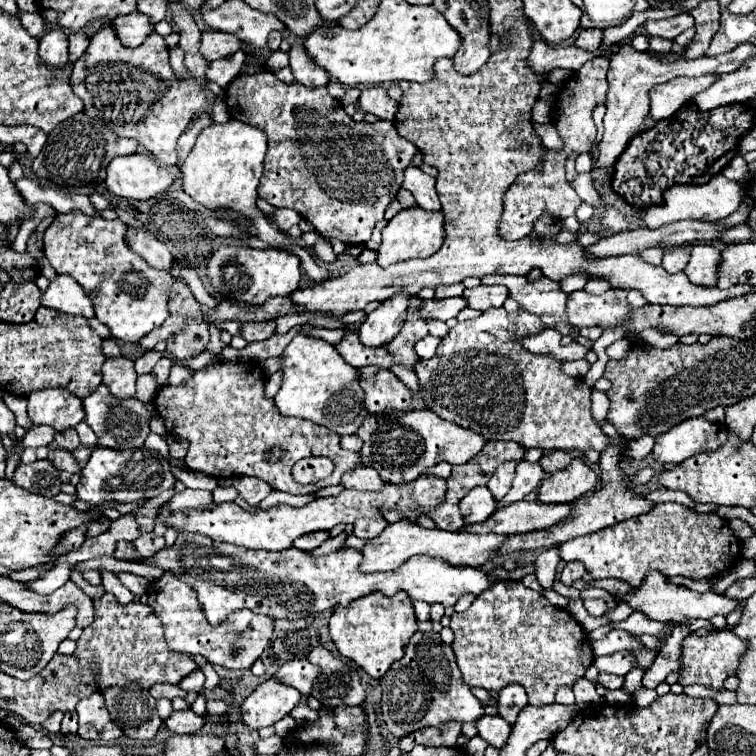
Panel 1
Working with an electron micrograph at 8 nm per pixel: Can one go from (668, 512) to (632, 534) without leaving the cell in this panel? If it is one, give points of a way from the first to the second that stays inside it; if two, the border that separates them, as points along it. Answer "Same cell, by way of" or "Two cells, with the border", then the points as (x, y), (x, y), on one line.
Same cell, by way of (648, 525)

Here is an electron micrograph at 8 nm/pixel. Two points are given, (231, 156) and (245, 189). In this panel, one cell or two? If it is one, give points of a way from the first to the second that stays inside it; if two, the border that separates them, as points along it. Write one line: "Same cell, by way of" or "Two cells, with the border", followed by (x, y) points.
Same cell, by way of (248, 189)

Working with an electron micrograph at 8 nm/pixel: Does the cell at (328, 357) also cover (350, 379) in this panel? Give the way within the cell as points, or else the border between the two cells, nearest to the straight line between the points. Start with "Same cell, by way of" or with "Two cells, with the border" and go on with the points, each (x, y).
Same cell, by way of (337, 366)

